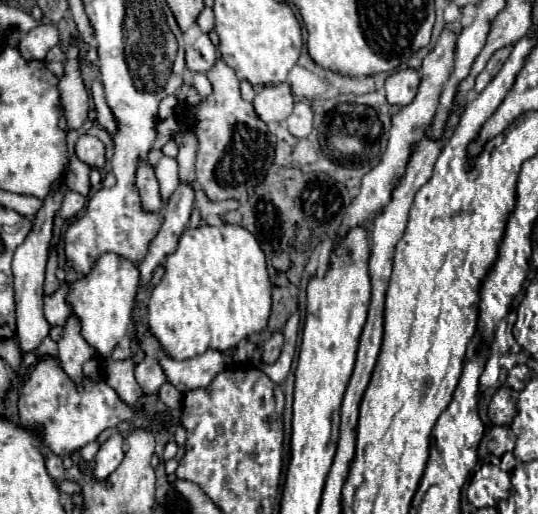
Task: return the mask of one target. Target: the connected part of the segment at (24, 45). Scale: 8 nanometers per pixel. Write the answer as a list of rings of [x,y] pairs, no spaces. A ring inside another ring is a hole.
[[[39,23],[35,29],[25,33],[19,43],[19,51],[25,61],[43,61],[47,51],[59,43],[59,31],[53,23]]]

